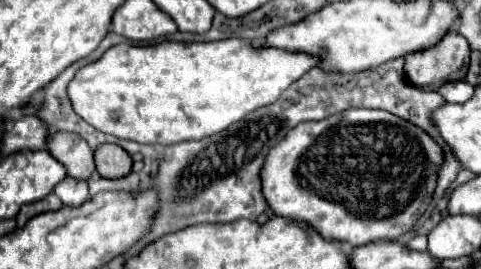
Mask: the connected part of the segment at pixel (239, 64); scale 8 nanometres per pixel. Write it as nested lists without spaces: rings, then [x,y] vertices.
[[[235,37],[211,43],[119,43],[107,49],[99,61],[81,67],[69,83],[67,91],[75,113],[89,121],[89,125],[93,125],[95,129],[137,143],[171,145],[189,139],[203,139],[213,133],[225,131],[229,125],[237,123],[251,111],[277,101],[291,83],[317,67],[319,61],[321,59],[317,55],[287,49],[283,51],[277,47],[257,47],[251,41],[239,41]]]

